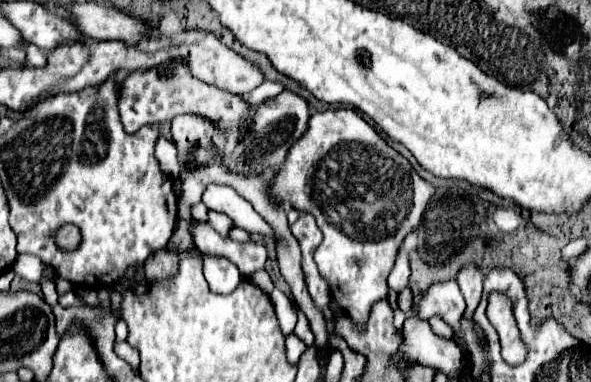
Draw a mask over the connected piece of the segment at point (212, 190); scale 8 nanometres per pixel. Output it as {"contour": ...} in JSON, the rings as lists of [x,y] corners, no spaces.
{"contour":[[[208,185],[202,195],[202,203],[210,211],[228,215],[236,227],[243,228],[251,234],[269,235],[278,245],[278,237],[270,225],[253,209],[251,203],[242,199],[232,187]]]}

